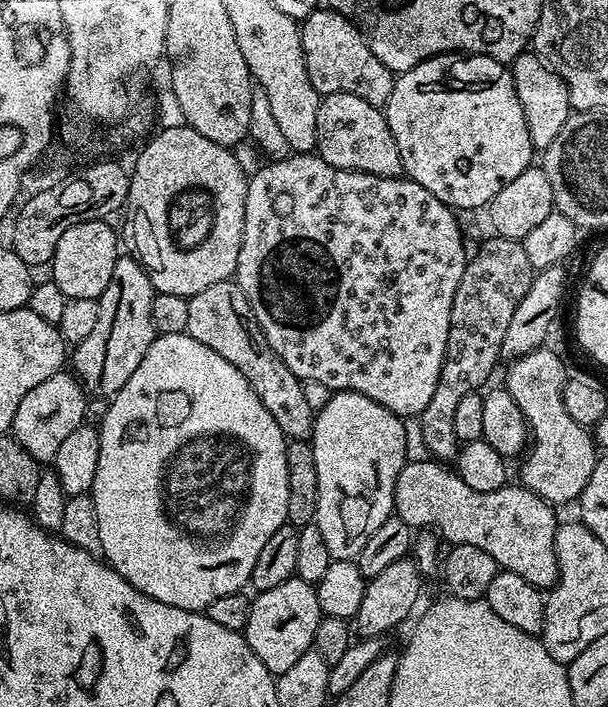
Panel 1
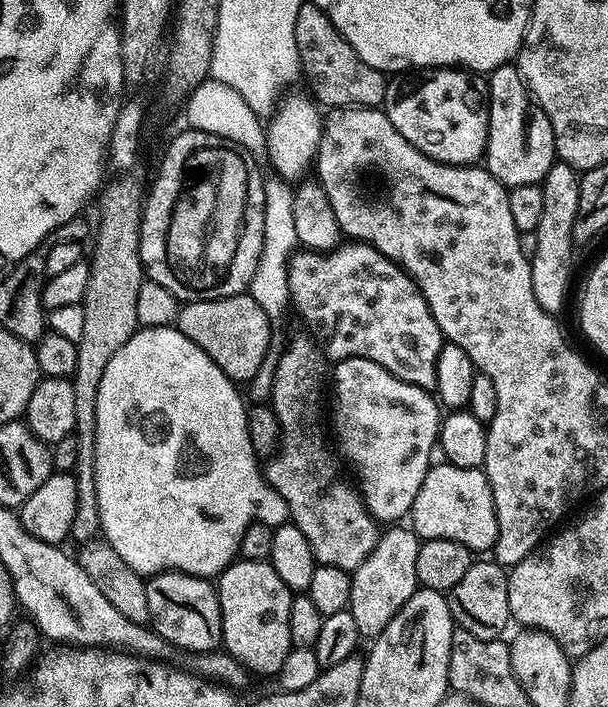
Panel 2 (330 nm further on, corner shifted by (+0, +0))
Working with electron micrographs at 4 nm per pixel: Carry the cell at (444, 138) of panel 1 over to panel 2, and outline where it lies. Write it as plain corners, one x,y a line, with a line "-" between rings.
434,68
409,96
387,109
390,122
406,142
443,164
475,165
488,146
486,92
475,75
458,68

